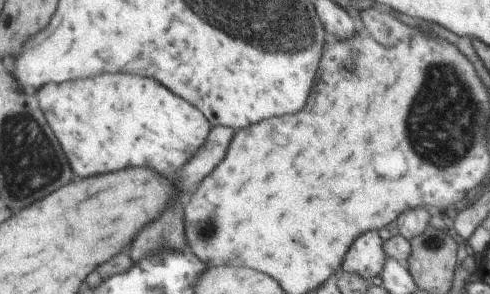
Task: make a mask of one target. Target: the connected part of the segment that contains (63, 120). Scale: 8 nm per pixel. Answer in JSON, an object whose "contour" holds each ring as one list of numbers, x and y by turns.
{"contour":[[100,75,94,79,70,81,66,85,52,83,44,91,40,91,38,97,42,103,42,111,46,111,50,127,54,127,54,133,62,143,62,149,66,151,66,155,70,155,74,173,84,179,128,167,150,167,164,177,172,177,201,150,213,128,202,111,198,111,196,115,196,107,186,99,174,95,154,79,138,75]]}

